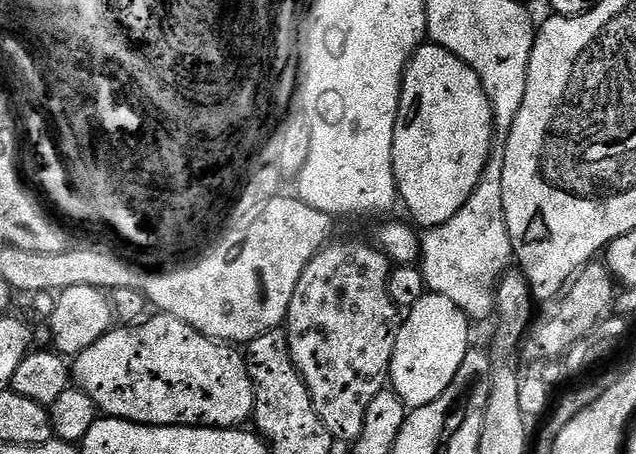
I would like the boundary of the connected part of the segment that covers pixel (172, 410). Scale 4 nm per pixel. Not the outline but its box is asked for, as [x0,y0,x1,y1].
[73,314,255,429]

